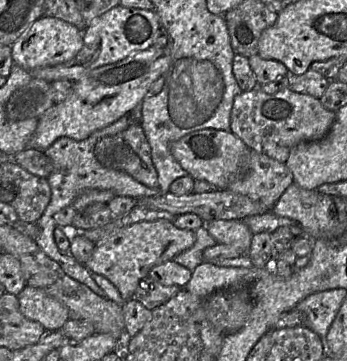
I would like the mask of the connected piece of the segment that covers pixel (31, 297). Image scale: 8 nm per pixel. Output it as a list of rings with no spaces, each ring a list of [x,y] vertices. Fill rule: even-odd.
[[[25,286],[17,297],[21,313],[28,319],[40,323],[47,332],[60,330],[70,319],[67,307],[58,299],[50,296],[40,288]]]

